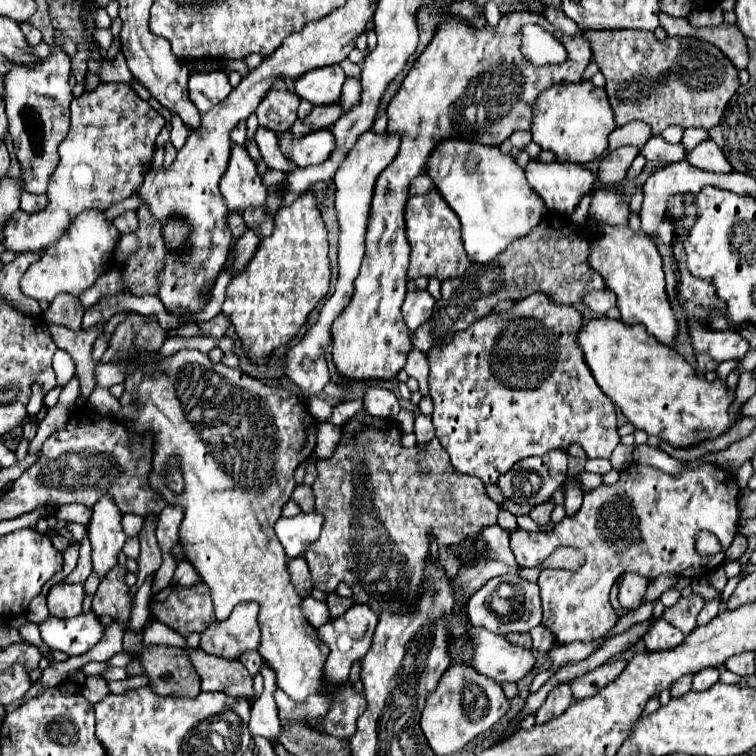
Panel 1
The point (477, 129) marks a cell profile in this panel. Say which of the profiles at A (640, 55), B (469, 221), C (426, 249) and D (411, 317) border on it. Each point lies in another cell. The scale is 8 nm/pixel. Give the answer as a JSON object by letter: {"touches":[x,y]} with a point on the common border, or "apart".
{"A":{"touches":[586,40]},"B":{"touches":[459,139]},"C":{"touches":[407,239]},"D":{"touches":[401,311]}}

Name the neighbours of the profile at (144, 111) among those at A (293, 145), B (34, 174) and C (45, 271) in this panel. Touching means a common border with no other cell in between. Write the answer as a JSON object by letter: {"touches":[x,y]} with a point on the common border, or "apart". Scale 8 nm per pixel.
{"A":"apart","B":{"touches":[59,144]},"C":{"touches":[71,225]}}

